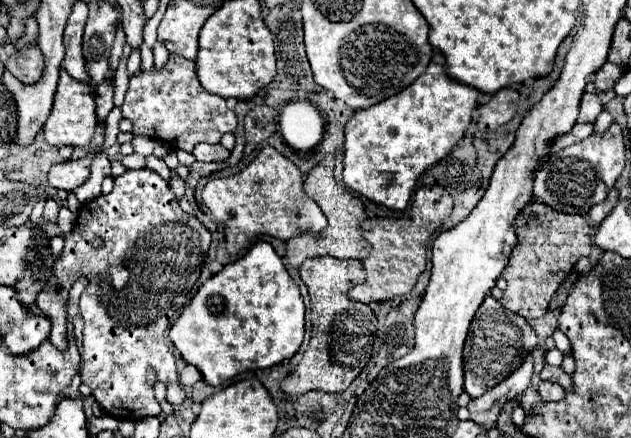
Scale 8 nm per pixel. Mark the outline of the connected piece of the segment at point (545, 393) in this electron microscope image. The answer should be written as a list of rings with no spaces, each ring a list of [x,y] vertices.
[[[540,382],[538,384],[538,394],[544,402],[548,400],[562,400],[564,398],[564,388],[558,386],[558,384],[552,384],[552,382]]]

